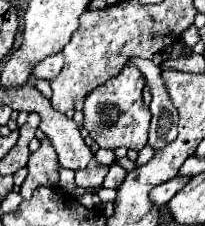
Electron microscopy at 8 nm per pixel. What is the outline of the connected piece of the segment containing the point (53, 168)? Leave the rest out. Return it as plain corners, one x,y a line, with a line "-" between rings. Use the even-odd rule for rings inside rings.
48,139
42,141
40,149
30,155
28,161
28,177
24,179
20,187
20,195
24,199
32,197
32,191
40,185
44,187
56,187
58,185
58,157

